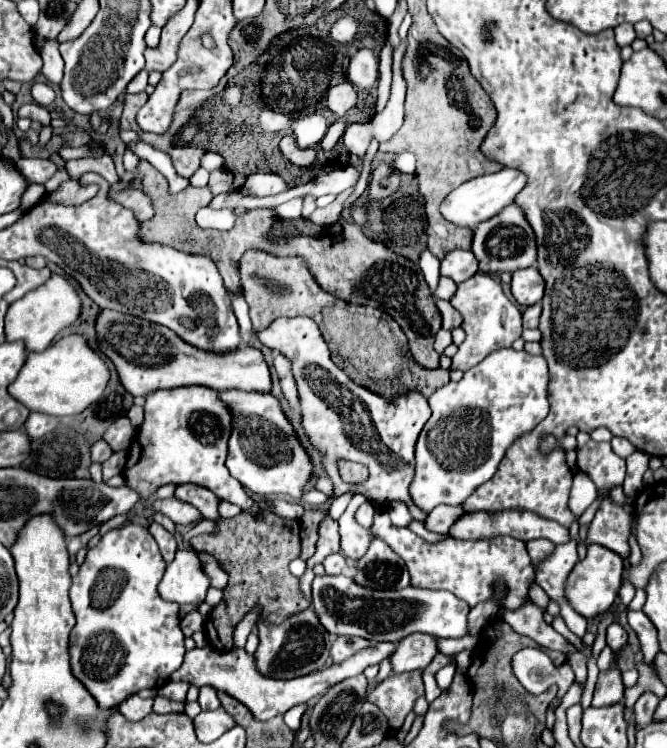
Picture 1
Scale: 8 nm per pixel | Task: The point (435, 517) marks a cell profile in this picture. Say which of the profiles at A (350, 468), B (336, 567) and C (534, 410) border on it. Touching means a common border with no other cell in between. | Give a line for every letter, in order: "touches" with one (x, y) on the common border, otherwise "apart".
A: apart
B: apart
C: touches (444, 504)

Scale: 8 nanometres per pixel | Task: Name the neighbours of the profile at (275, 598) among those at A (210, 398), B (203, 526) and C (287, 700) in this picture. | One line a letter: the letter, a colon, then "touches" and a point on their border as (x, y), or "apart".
A: touches (254, 509)
B: touches (203, 533)
C: touches (219, 650)

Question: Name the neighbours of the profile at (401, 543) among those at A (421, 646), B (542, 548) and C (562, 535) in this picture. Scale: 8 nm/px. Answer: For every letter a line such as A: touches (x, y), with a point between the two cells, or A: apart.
A: apart
B: touches (528, 553)
C: touches (488, 537)

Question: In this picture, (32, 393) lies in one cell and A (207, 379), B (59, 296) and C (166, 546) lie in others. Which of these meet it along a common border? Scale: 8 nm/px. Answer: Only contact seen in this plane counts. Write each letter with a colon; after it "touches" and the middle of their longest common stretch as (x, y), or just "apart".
A: touches (102, 355)
B: touches (41, 350)
C: apart

